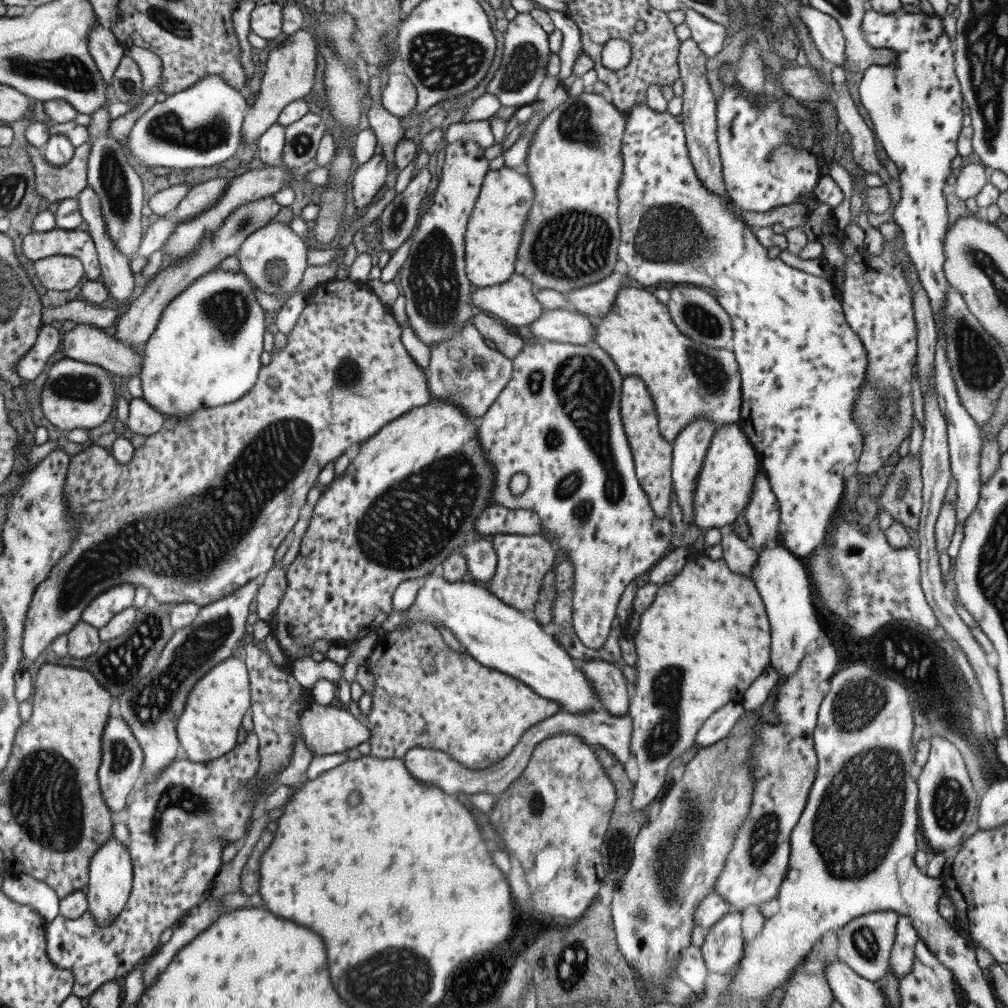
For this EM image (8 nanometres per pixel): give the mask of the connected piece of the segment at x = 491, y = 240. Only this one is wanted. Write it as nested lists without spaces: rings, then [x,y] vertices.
[[[506,166],[487,172],[465,233],[465,271],[474,286],[498,285],[508,281],[515,273],[524,224],[534,205],[534,198],[534,186],[526,172]]]

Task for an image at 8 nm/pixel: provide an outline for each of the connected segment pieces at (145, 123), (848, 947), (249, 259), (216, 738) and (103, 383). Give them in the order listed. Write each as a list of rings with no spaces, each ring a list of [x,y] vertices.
[[[210,74],[146,110],[132,125],[124,140],[125,148],[128,156],[140,160],[139,167],[146,170],[211,167],[236,153],[248,109],[244,91],[228,86],[224,78]]]
[[[872,911],[853,918],[838,931],[837,957],[856,974],[872,982],[881,982],[889,968],[890,954],[900,915],[897,911]]]
[[[272,220],[246,238],[239,247],[238,260],[241,271],[258,290],[292,294],[302,282],[302,274],[308,266],[308,249],[304,240],[294,234],[289,224]]]
[[[231,657],[214,666],[190,692],[186,708],[176,724],[182,757],[199,763],[229,753],[238,744],[240,726],[250,710],[250,680],[245,663]]]
[[[64,357],[55,362],[48,372],[48,377],[42,385],[41,392],[41,407],[44,416],[59,429],[67,432],[76,428],[93,429],[100,426],[110,415],[110,412],[115,408],[116,403],[116,388],[114,381],[118,382],[118,377],[111,374],[108,369],[100,365],[92,365],[82,361],[73,361],[70,357]]]

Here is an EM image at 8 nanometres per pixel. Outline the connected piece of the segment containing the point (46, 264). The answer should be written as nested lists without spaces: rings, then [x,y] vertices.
[[[54,255],[42,258],[33,266],[36,278],[50,290],[70,290],[85,274],[81,260],[76,257]]]

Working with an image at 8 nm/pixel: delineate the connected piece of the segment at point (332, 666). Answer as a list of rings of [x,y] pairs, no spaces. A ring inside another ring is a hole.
[[[306,656],[295,660],[289,672],[303,687],[312,689],[313,684],[322,679],[338,683],[343,670],[344,666],[339,666],[328,659],[316,662],[311,656]]]

